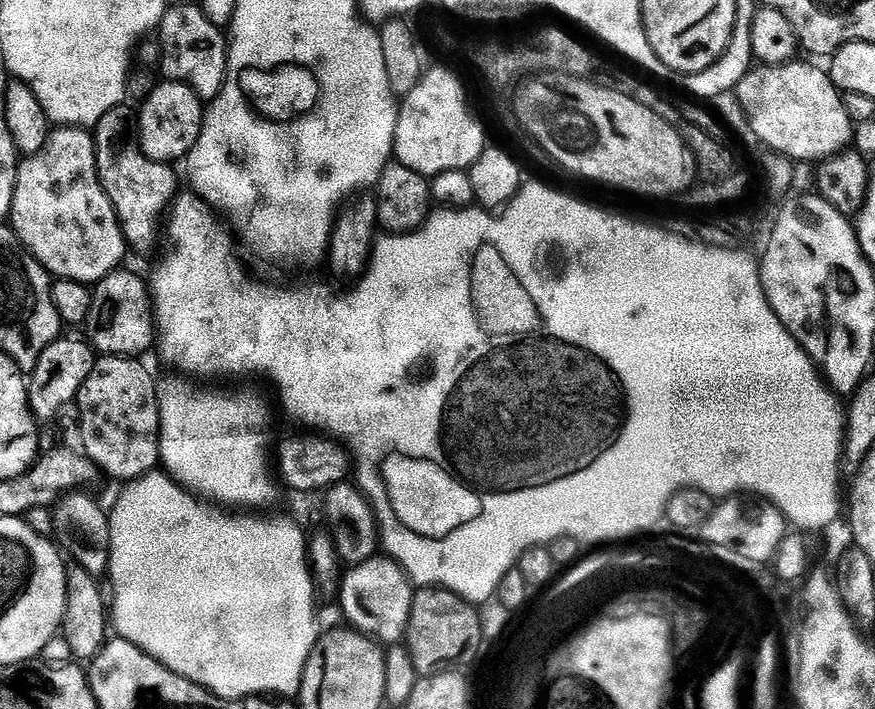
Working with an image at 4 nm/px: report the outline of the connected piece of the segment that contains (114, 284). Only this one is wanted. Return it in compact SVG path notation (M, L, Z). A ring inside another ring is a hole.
M117 270L94 288L94 321L96 329L90 343L97 353L105 356L143 357L143 352L158 340L152 293L147 279L132 272Z

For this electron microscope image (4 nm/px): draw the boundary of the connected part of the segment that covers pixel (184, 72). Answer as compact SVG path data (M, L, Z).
M180 4L177 8L169 7L158 27L160 44L164 47L164 72L168 80L176 80L180 84L189 84L192 89L205 101L211 102L224 87L228 79L228 50L229 41L225 33L210 18L206 18L203 7L192 4Z

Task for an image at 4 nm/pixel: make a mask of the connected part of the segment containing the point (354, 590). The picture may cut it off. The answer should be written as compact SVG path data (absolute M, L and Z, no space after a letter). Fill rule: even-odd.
M384 554L349 567L338 585L340 608L351 627L384 646L396 646L408 635L414 585L408 573Z

